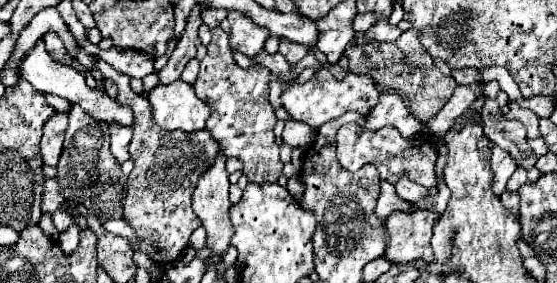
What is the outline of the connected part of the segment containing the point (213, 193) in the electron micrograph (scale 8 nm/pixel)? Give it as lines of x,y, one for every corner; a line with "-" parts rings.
218,152
216,162
212,168
198,180
198,186
192,194
192,208
194,214
200,218
202,226
206,228
206,248
220,256
230,246
232,236
232,222
228,218
228,172
224,168
226,156

